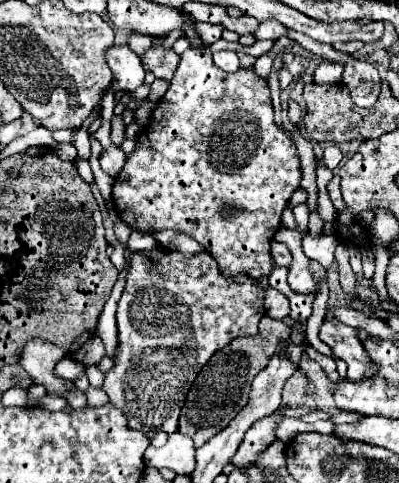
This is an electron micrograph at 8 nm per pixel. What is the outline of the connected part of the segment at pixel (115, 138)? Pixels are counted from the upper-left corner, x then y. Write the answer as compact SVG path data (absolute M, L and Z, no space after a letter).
M114 115L111 121L111 141L115 145L121 145L123 141L123 133L125 133L125 123L123 123L123 115Z

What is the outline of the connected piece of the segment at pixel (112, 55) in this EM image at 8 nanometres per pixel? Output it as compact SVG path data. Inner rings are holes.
M111 47L107 51L107 63L113 71L115 83L103 97L103 107L113 109L115 93L117 91L135 91L139 85L145 83L145 69L141 59L129 47Z

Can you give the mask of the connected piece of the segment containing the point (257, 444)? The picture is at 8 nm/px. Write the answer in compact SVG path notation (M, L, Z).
M279 407L275 413L271 413L271 417L263 417L263 421L257 421L247 433L245 439L241 443L241 447L237 449L237 453L233 455L231 463L239 465L239 467L247 467L251 465L251 461L257 457L257 453L261 453L263 449L269 447L269 443L273 443L275 431L279 427L279 423L285 419L285 409Z

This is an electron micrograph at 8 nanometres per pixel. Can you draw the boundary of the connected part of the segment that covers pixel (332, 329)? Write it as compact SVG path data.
M325 321L321 325L319 337L323 343L331 347L335 357L343 359L349 365L349 381L365 381L367 377L373 377L379 371L371 357L367 357L367 351L363 349L363 343L357 335L357 329L343 325L339 321Z

